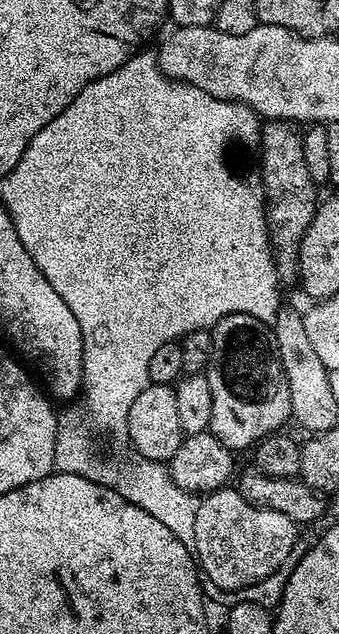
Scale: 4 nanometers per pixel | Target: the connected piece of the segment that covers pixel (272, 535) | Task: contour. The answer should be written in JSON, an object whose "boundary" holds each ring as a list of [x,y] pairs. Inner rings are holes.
{"boundary":[[[225,488],[200,498],[198,516],[194,520],[194,554],[198,559],[199,569],[203,577],[208,578],[220,590],[246,590],[258,584],[258,580],[266,580],[266,576],[276,573],[283,562],[288,561],[298,537],[298,524],[290,520],[290,516],[282,516],[282,512],[263,510],[250,504],[242,497],[239,489]]]}

